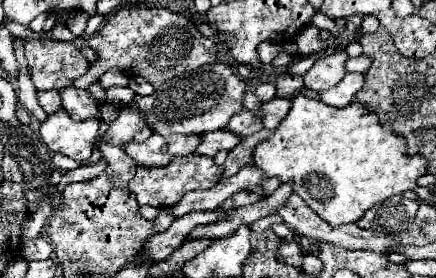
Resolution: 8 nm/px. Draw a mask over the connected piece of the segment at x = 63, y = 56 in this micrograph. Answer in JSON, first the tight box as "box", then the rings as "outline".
{"box":[26,39,88,91],"outline":[[[32,39],[26,41],[26,59],[32,83],[38,91],[48,91],[60,77],[78,79],[88,71],[88,59],[76,43]]]}

